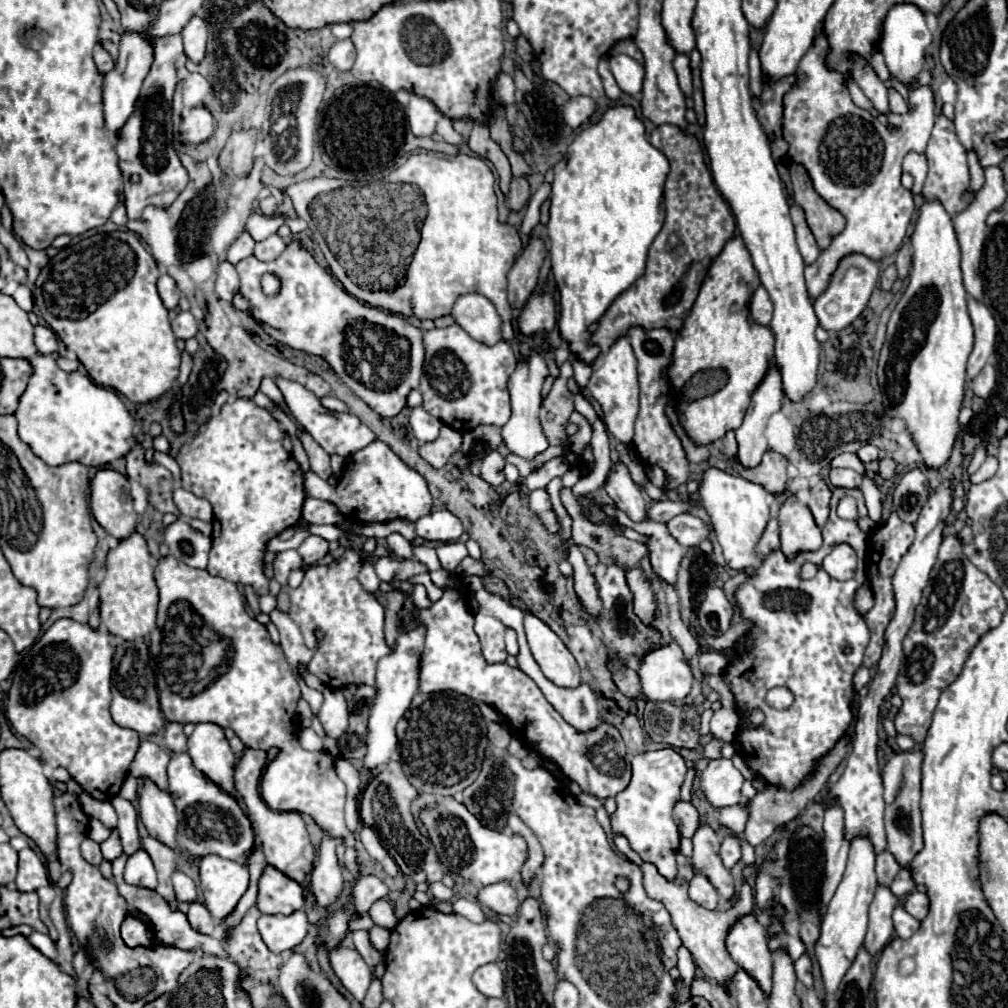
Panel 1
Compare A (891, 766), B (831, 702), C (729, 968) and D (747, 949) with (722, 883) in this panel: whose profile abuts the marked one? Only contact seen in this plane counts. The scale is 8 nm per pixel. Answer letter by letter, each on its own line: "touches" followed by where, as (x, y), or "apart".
A: apart
B: apart
C: touches (692, 864)
D: apart

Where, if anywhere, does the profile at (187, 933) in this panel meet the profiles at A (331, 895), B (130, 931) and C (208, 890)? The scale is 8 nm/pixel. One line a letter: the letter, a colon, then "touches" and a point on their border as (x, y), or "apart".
A: apart
B: touches (152, 928)
C: apart

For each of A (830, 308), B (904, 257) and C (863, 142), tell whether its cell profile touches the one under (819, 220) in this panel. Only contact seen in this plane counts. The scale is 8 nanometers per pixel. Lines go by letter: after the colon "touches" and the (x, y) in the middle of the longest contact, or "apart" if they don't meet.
A: apart
B: apart
C: touches (823, 199)

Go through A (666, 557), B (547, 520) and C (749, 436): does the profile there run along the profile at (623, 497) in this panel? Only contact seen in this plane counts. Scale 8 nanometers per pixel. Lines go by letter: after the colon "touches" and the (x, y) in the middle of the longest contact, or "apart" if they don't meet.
A: touches (627, 514)
B: apart
C: apart

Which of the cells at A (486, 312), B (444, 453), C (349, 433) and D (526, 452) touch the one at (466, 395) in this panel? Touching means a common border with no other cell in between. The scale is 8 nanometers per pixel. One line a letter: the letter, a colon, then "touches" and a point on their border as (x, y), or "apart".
A: touches (473, 337)
B: touches (452, 427)
C: apart
D: touches (509, 396)

